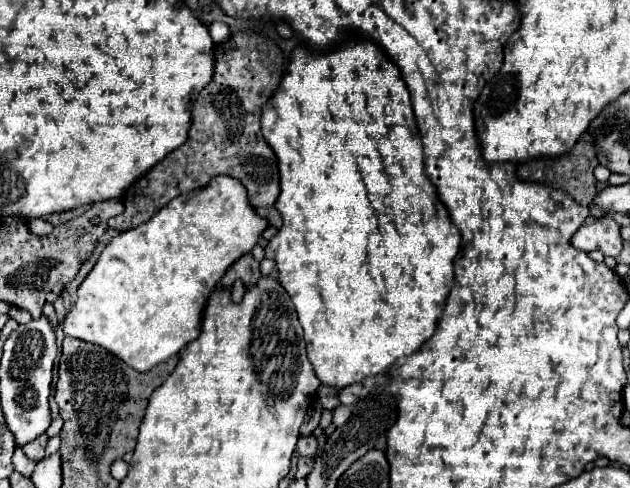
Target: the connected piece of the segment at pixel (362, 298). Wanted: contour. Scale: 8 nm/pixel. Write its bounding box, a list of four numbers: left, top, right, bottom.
[261,36,461,390]

